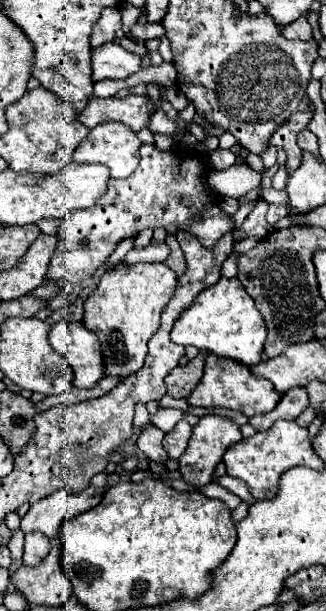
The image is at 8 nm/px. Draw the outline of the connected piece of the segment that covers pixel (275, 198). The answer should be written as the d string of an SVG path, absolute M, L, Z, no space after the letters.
M271 187L264 192L263 199L268 204L281 204L281 206L287 208L287 193L285 192L285 189L276 190Z

